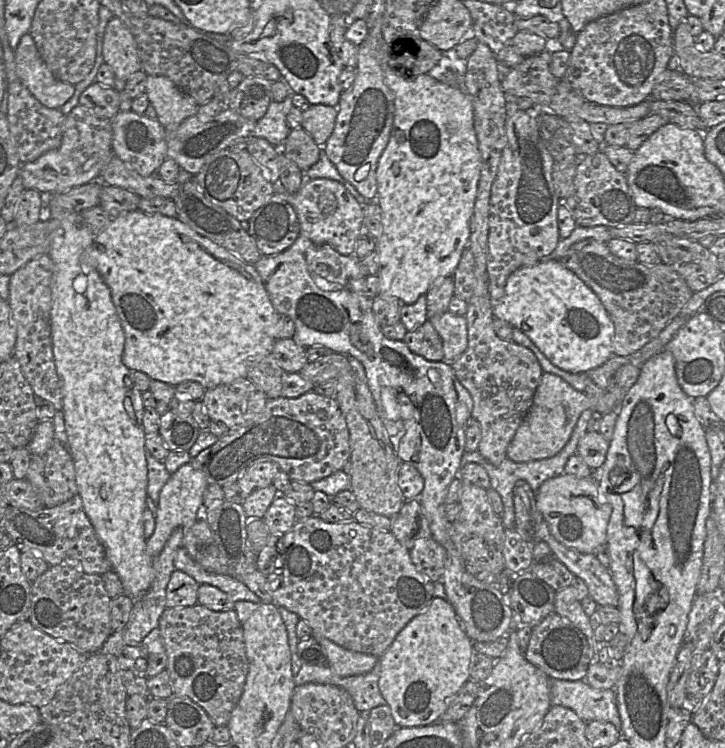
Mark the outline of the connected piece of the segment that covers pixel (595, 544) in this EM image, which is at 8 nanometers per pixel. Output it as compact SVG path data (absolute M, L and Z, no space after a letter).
M563 473L550 478L542 483L537 492L537 508L547 521L554 538L564 546L583 554L598 551L598 547L607 544L607 526L612 513L611 505L604 497L599 495L598 475L594 477L578 478L574 475Z

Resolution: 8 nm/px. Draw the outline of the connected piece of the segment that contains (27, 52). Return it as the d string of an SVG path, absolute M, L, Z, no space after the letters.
M30 32L20 38L14 58L21 82L42 105L59 109L72 97L75 86L54 77L41 58Z

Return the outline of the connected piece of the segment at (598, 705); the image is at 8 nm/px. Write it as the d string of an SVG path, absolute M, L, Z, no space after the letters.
M550 678L551 706L560 705L573 710L586 723L597 720L612 723L621 731L614 689L595 689L585 680Z

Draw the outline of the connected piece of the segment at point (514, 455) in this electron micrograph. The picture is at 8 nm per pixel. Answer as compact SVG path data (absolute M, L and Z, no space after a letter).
M543 372L532 405L507 448L507 458L515 462L528 462L555 456L569 441L584 410L588 409L604 415L620 409L627 391L611 385L603 390L605 394L602 396L590 397L575 390L561 377Z

